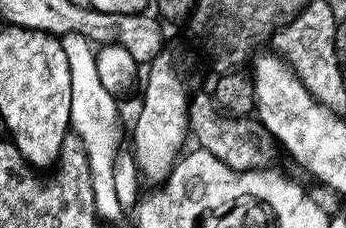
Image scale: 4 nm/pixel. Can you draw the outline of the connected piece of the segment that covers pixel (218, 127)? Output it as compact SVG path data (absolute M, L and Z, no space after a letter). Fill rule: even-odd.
M206 91L193 93L188 112L189 133L195 138L195 145L208 151L233 171L269 169L278 153L273 135L255 117L233 117L223 114L213 97Z

